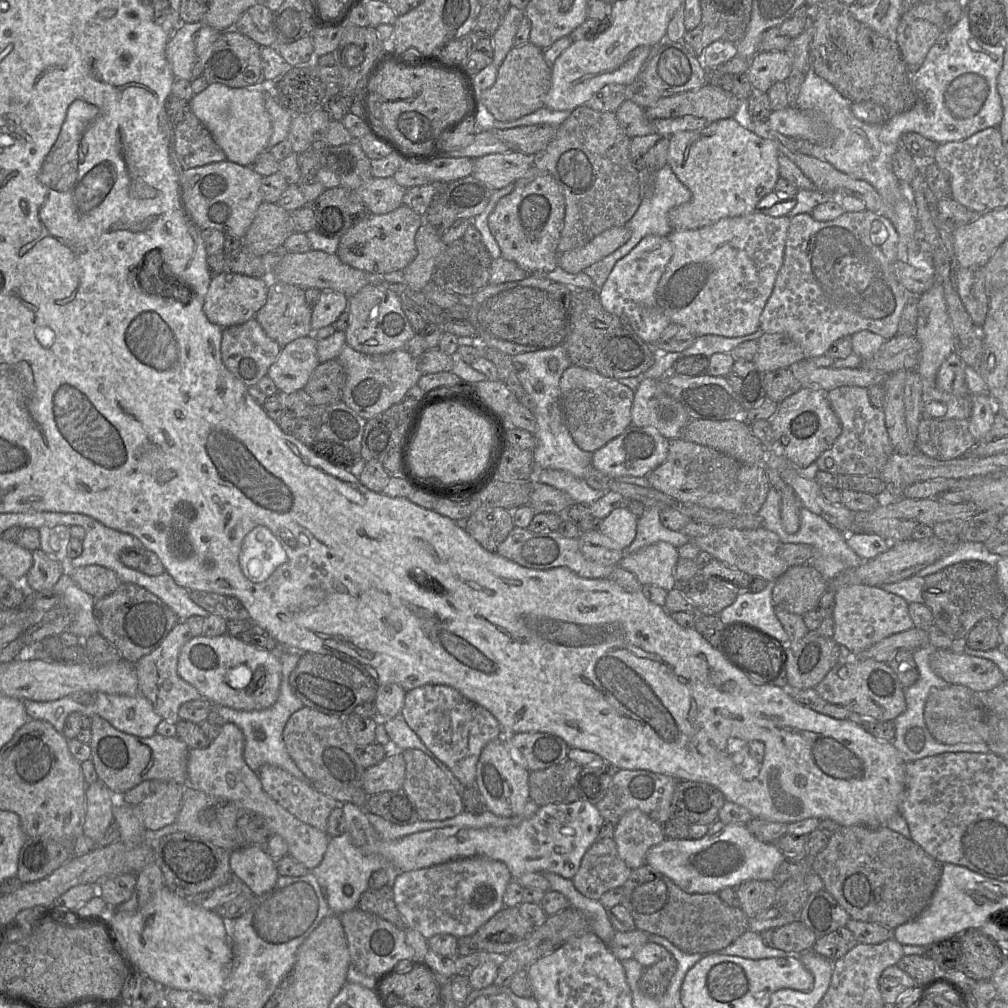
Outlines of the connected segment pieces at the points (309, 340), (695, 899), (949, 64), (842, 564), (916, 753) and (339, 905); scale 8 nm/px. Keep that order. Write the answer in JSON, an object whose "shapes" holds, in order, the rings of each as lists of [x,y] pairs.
{"shapes":[[[[313,333],[297,338],[282,347],[267,375],[273,380],[279,392],[292,393],[304,390],[319,363],[317,339]]],[[[648,864],[633,869],[623,889],[622,904],[630,912],[636,929],[662,936],[687,954],[716,953],[749,929],[749,918],[740,907],[728,906],[717,893],[687,893]]],[[[964,7],[960,20],[942,33],[927,53],[920,68],[911,73],[911,83],[918,96],[916,104],[908,111],[891,116],[882,124],[867,124],[855,117],[850,108],[852,101],[818,76],[812,67],[809,68],[799,91],[796,107],[817,114],[829,127],[829,140],[816,144],[819,145],[819,159],[830,163],[852,178],[868,182],[876,189],[885,204],[884,216],[892,222],[899,236],[898,260],[910,263],[914,267],[928,267],[928,262],[922,258],[919,246],[919,226],[912,204],[912,195],[905,190],[892,168],[892,157],[902,146],[900,142],[902,134],[915,132],[928,140],[942,144],[964,140],[989,127],[998,128],[1002,121],[1003,108],[997,80],[1003,66],[1004,52],[1003,45],[984,43],[972,34],[968,13]]],[[[805,507],[800,508],[800,527],[799,533],[790,536],[784,532],[784,539],[780,539],[781,544],[808,544],[814,547],[815,553],[806,564],[814,567],[822,577],[830,582],[842,571],[861,565],[864,560],[861,559],[846,543],[847,534],[843,534],[830,526],[822,517],[814,515]]],[[[928,645],[912,651],[913,659],[919,671],[919,677],[912,686],[905,688],[906,709],[901,715],[893,720],[895,726],[895,737],[892,741],[893,746],[898,750],[905,762],[943,753],[989,753],[989,746],[985,743],[958,743],[955,745],[947,745],[938,742],[930,734],[924,720],[924,707],[927,697],[931,691],[949,685],[938,677],[930,667],[930,656],[935,650],[935,648]]],[[[346,831],[341,836],[330,838],[323,860],[310,872],[316,877],[331,913],[339,915],[357,908],[360,896],[369,888],[371,874],[379,869],[386,870],[386,885],[393,888],[396,877],[402,872],[380,855],[363,853],[352,843]]]]}

